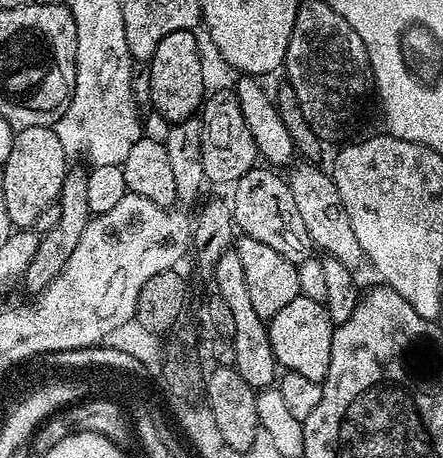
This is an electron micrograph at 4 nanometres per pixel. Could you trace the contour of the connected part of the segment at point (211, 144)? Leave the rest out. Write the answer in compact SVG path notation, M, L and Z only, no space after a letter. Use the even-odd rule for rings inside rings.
M232 89L215 91L204 99L199 111L203 124L203 172L206 183L229 182L236 184L248 170L258 165L257 145L251 136L251 128L247 128L247 120L243 120L243 108L239 108L239 100Z

